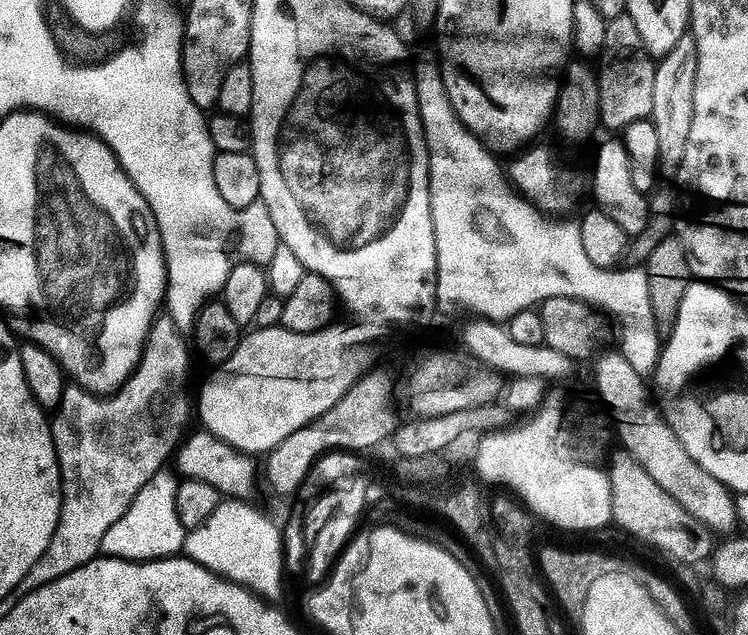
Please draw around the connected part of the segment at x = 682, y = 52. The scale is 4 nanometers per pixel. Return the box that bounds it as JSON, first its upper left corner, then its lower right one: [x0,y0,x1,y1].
[650,35,698,173]

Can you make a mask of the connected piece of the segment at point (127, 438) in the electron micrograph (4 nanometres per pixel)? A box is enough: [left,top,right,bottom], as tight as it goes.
[13,314,194,601]

